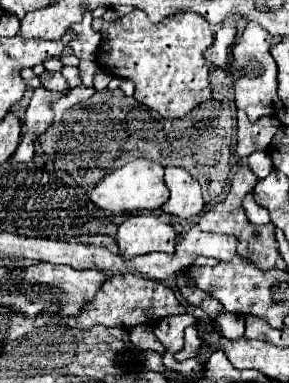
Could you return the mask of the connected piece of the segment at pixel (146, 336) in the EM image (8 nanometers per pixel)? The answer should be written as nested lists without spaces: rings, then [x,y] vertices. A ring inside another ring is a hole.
[[[135,325],[135,327],[129,329],[129,333],[131,333],[131,341],[133,341],[135,347],[139,347],[141,351],[151,349],[151,351],[157,351],[159,355],[165,353],[163,343],[153,335],[153,331],[151,331],[149,325]]]

